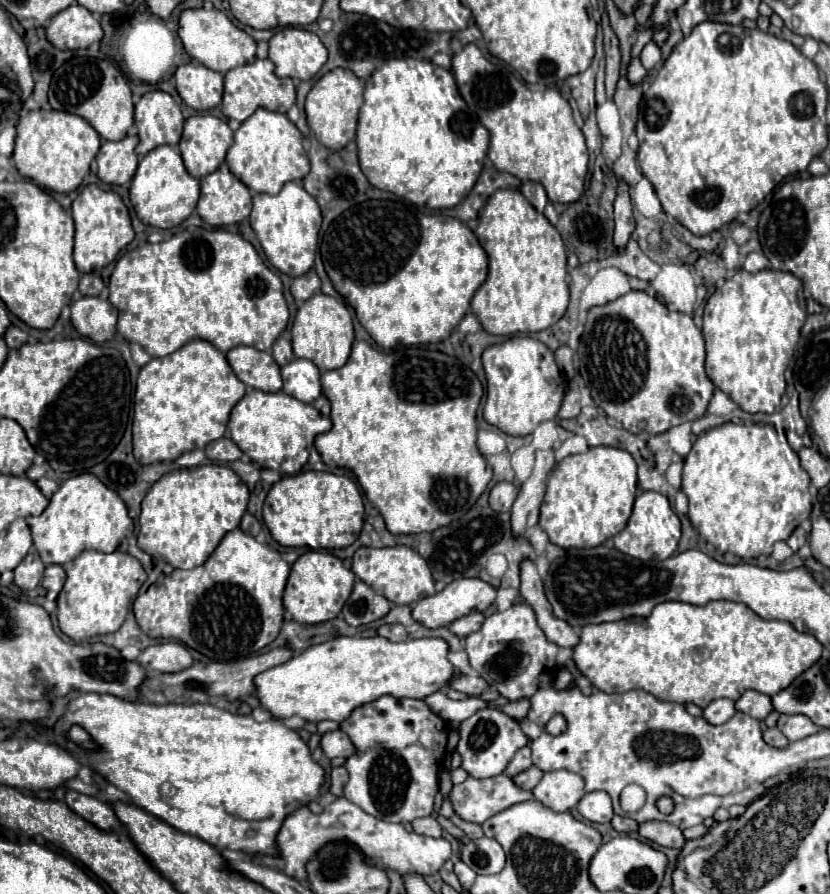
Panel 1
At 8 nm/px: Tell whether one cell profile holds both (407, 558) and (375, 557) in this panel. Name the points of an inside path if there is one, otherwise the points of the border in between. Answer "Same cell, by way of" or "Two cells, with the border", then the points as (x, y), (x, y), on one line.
Same cell, by way of (386, 552)

